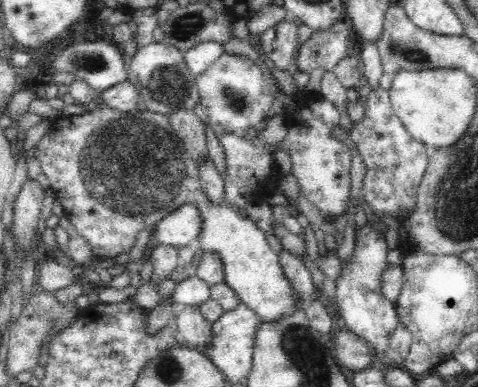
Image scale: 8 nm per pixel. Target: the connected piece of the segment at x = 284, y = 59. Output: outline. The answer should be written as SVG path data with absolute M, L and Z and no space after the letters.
M288 18L268 28L259 36L264 53L280 71L286 70L293 62L298 40L297 27Z

